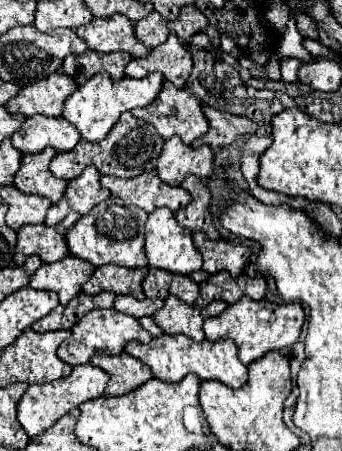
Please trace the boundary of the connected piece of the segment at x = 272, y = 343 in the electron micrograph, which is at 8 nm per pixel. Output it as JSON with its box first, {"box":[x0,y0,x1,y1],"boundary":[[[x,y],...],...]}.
{"box":[204,296,304,364],"boundary":[[[242,296],[238,302],[230,304],[220,316],[210,316],[204,320],[204,332],[206,340],[220,340],[220,338],[232,338],[238,346],[238,358],[242,364],[250,364],[256,358],[264,356],[270,350],[282,350],[292,346],[302,330],[304,324],[304,308],[298,302],[290,304],[274,304],[268,300],[250,300]]]}

